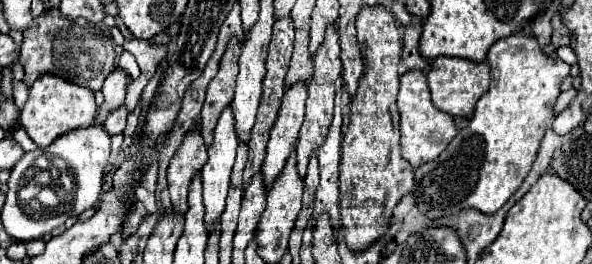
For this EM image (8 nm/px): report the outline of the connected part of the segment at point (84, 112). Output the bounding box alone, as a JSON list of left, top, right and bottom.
[21,75,97,149]

